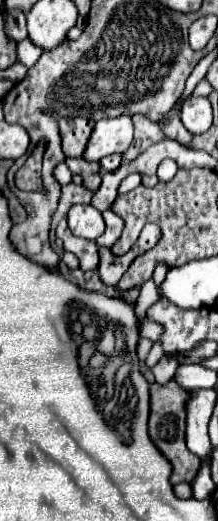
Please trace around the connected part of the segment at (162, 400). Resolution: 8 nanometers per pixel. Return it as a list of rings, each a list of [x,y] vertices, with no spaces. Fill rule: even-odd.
[[[175,380],[167,382],[165,386],[159,384],[151,384],[149,388],[151,394],[151,416],[149,416],[149,436],[153,440],[153,444],[157,446],[157,450],[169,460],[171,464],[171,484],[179,484],[179,482],[193,482],[197,470],[199,470],[199,456],[191,454],[185,446],[185,404],[189,398],[189,392],[183,390]]]

